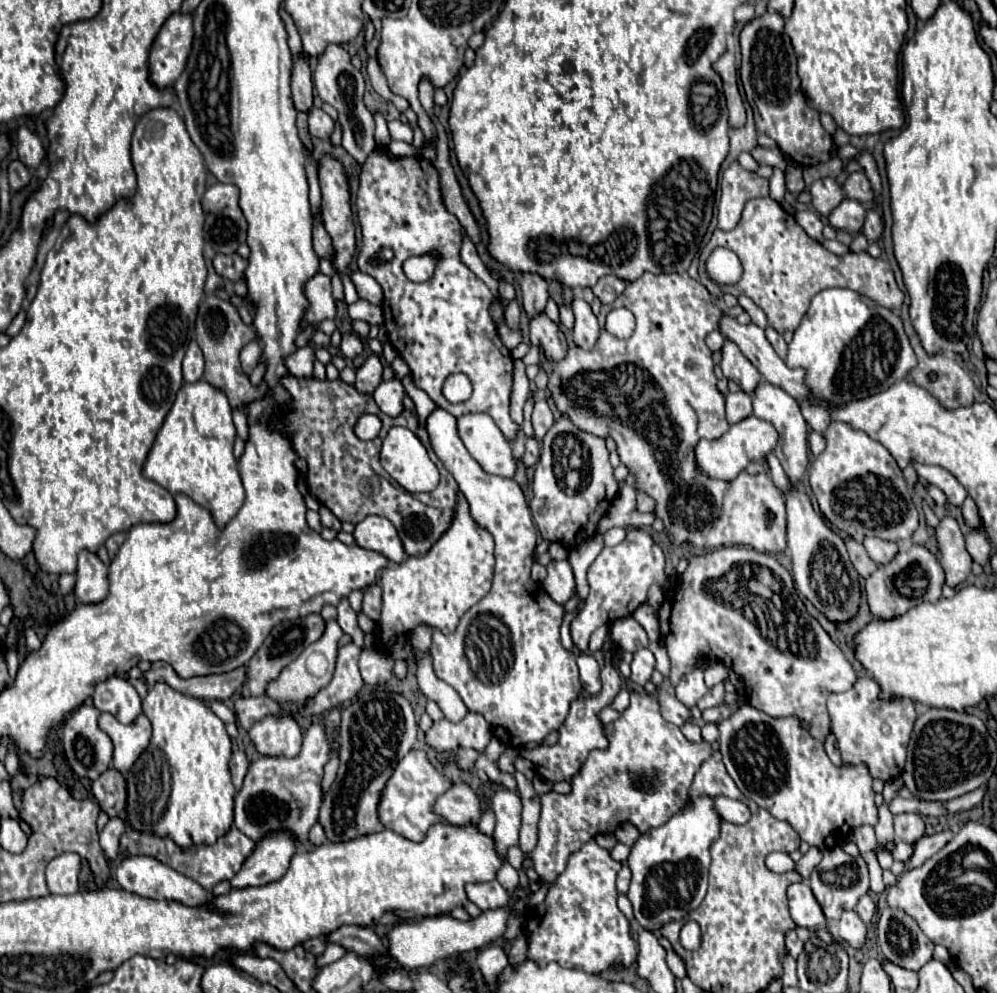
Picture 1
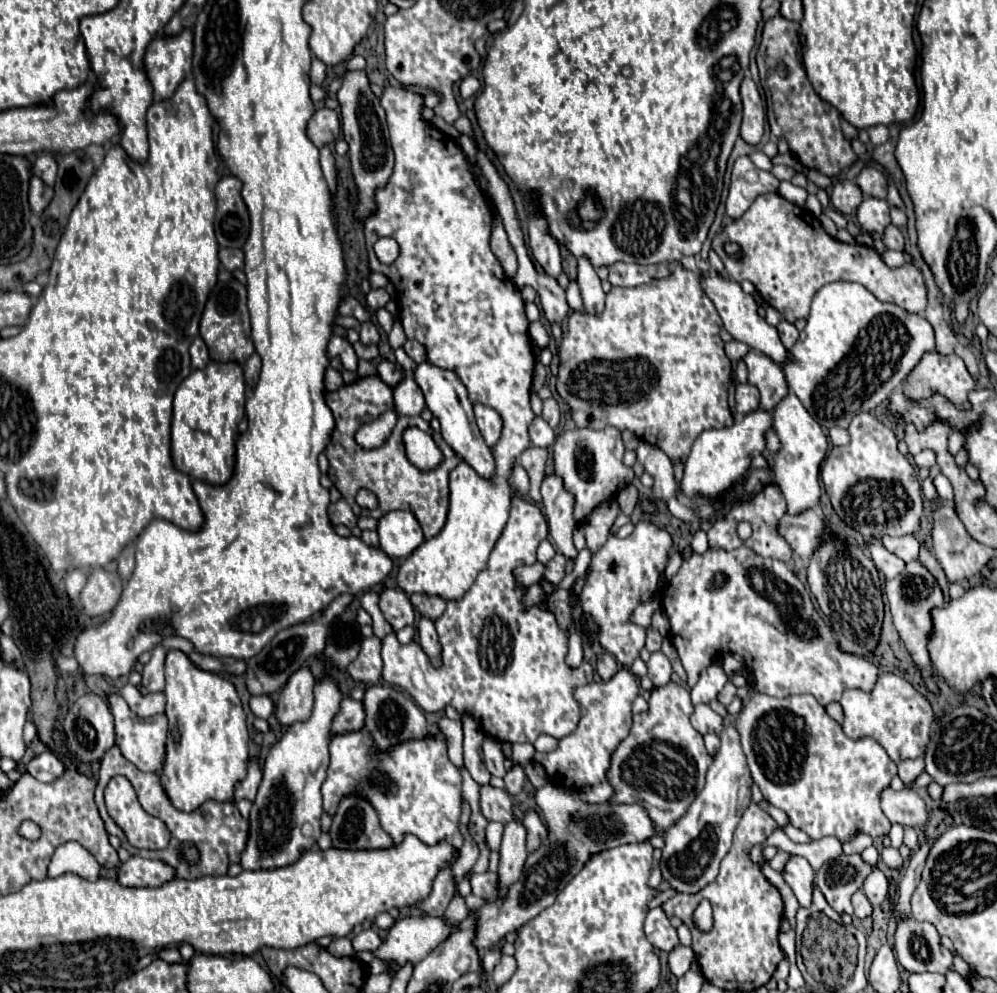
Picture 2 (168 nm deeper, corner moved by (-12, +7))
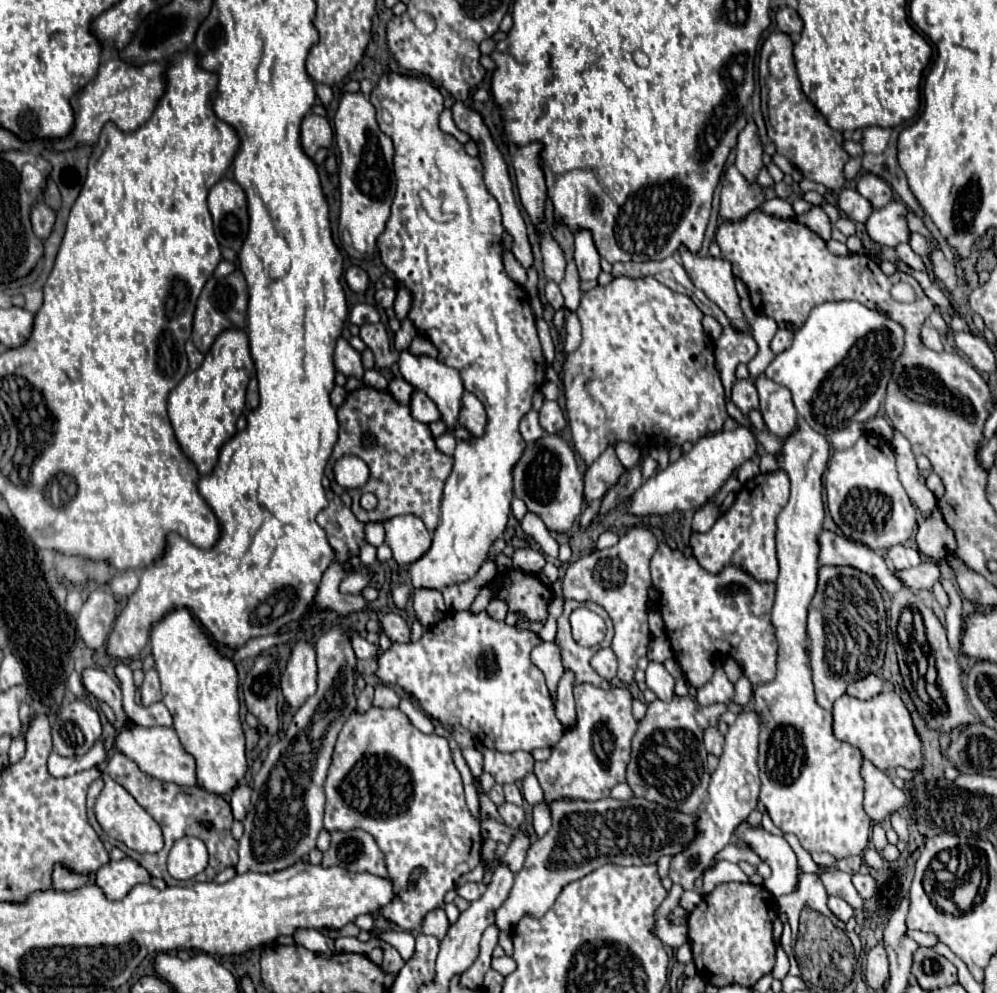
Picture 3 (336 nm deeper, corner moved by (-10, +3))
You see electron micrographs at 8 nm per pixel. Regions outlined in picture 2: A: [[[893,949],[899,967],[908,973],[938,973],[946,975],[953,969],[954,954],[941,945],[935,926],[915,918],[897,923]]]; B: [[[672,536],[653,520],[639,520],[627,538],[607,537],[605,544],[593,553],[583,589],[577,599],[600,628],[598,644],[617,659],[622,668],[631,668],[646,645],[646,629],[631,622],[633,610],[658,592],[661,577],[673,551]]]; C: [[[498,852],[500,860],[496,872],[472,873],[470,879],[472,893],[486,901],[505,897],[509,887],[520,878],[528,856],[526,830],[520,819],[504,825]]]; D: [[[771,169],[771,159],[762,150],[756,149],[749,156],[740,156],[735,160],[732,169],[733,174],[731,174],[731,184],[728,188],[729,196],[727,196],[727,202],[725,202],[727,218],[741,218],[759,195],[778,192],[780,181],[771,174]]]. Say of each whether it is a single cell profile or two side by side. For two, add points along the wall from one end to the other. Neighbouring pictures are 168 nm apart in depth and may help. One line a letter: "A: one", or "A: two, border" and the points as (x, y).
A: one
B: one
C: two, border (496, 872), (497, 885), (496, 897)
D: two, border (749, 156), (760, 169), (769, 171)

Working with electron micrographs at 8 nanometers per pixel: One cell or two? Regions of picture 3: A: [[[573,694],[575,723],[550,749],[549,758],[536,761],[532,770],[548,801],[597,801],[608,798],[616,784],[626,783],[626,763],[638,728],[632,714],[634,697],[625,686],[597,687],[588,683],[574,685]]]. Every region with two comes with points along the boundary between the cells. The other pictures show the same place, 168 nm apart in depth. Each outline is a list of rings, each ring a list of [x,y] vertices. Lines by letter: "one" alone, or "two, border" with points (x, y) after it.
A: one

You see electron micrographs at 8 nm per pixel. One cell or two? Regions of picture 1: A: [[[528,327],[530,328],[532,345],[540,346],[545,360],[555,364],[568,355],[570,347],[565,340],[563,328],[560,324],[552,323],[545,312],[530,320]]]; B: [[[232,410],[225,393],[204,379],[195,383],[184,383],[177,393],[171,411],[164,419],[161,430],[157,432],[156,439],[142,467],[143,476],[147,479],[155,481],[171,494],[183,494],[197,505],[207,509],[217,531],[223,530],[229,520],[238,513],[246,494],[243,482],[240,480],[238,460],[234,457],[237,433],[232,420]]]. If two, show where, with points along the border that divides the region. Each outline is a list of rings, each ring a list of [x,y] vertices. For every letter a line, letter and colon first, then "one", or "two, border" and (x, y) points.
A: one
B: one

